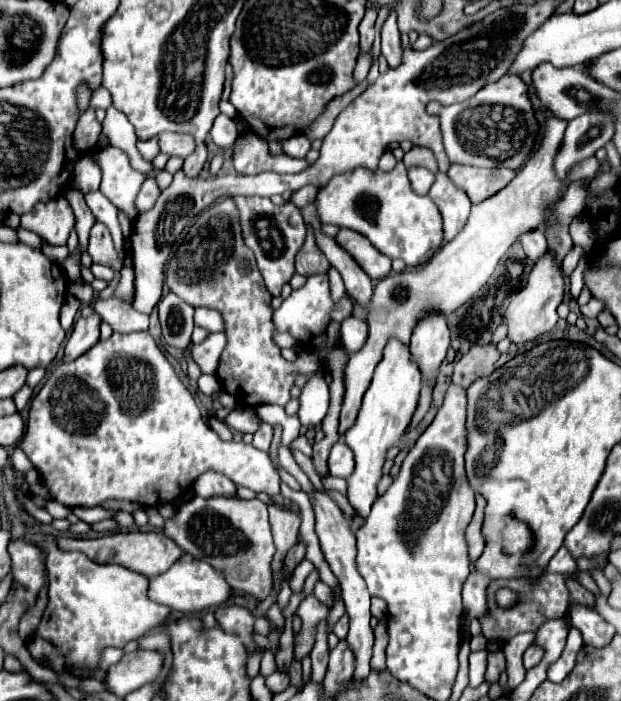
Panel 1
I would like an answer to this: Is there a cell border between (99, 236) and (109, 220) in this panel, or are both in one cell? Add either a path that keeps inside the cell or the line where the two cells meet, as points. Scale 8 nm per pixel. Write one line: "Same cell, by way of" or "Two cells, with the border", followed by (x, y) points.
Two cells, with the border (97, 222), (103, 223), (110, 230), (115, 250), (119, 255), (119, 259), (123, 262)

